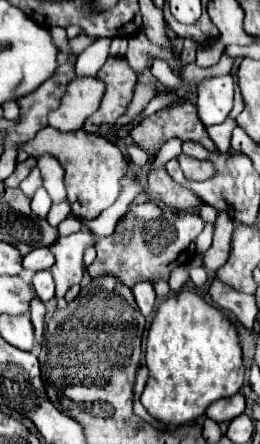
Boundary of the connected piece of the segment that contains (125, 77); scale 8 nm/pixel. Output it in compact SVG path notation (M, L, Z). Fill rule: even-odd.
M108 57L108 61L102 65L102 69L96 75L106 85L104 99L100 103L100 109L84 123L84 131L92 135L102 135L102 125L110 125L106 137L116 137L114 125L120 115L126 113L126 107L132 101L132 91L136 85L136 75L128 67L128 61L124 57Z

